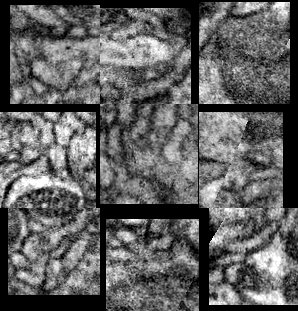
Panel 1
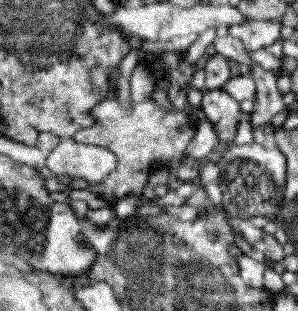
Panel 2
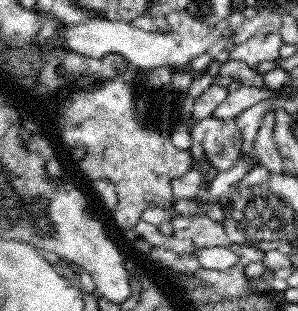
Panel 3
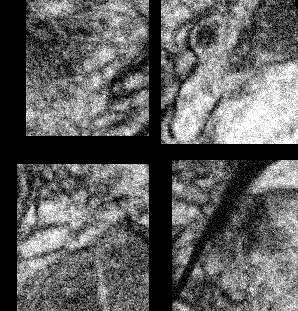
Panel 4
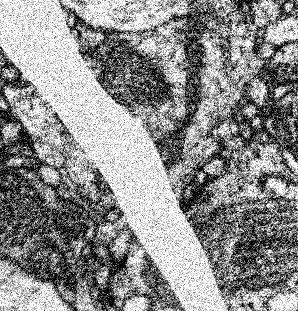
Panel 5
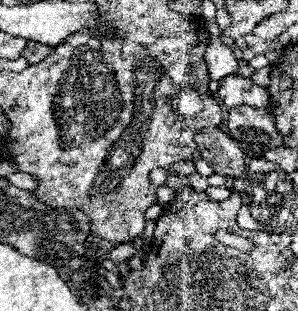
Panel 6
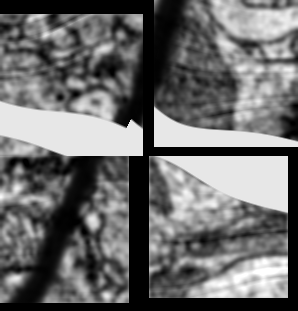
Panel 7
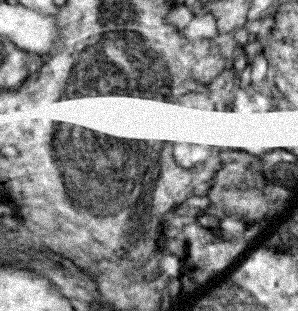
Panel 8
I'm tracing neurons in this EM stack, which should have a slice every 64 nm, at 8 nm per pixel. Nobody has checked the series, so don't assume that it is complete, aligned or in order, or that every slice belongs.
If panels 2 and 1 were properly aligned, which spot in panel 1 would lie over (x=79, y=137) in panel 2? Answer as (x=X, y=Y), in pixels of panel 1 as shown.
(x=217, y=169)

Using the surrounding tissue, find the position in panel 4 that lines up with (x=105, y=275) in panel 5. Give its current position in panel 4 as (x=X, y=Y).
(x=167, y=87)

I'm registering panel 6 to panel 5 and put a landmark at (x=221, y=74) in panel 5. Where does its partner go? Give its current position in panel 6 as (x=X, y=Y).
(x=169, y=120)

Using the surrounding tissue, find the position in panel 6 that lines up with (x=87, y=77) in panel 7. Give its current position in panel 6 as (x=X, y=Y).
(x=247, y=69)

